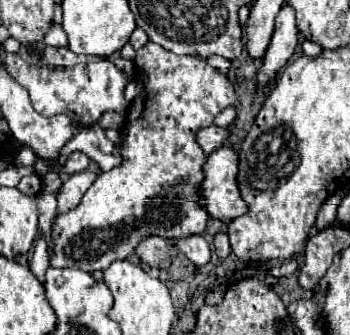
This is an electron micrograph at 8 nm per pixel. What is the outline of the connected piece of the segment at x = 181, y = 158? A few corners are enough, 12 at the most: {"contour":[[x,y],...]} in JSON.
{"contour":[[135,51],[123,161],[55,217],[53,267],[105,271],[151,235],[201,235],[195,135],[227,75]]}

